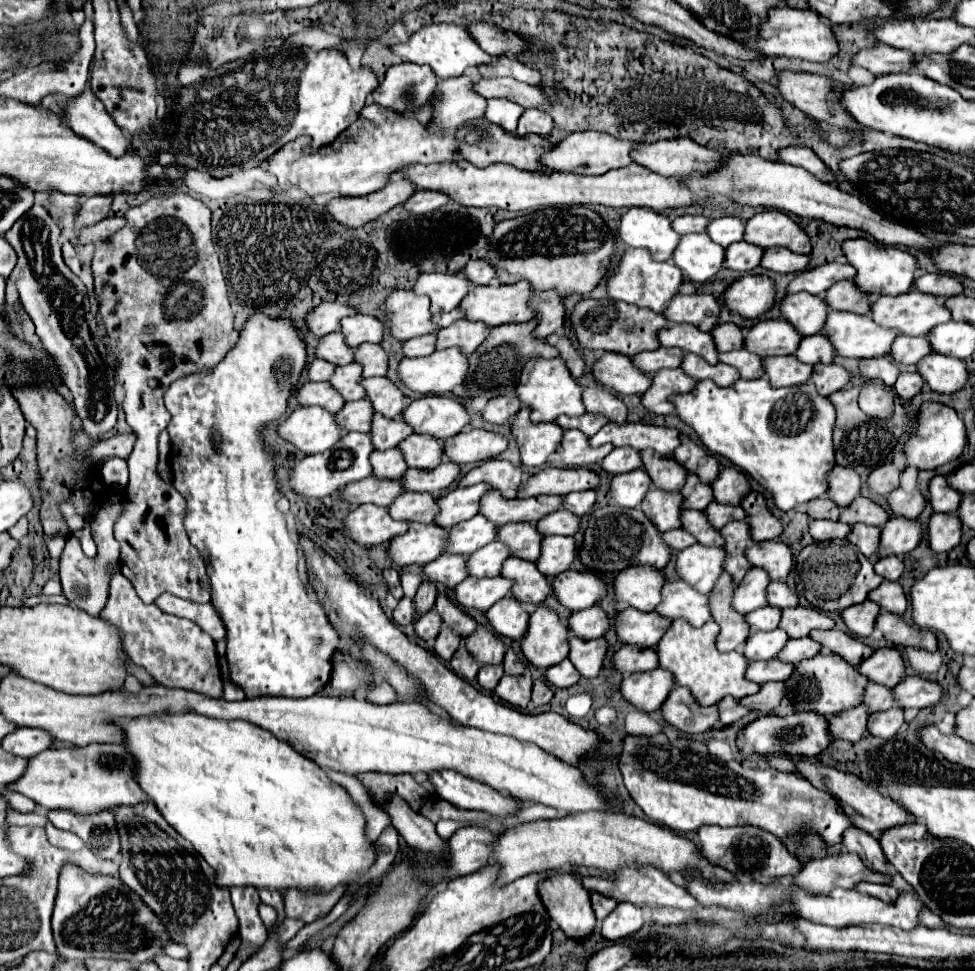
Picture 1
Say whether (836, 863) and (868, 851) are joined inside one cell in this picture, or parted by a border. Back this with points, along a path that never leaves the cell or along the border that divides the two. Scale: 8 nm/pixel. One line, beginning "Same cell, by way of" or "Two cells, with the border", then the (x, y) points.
Two cells, with the border (844, 851), (856, 853), (870, 870), (892, 875)

